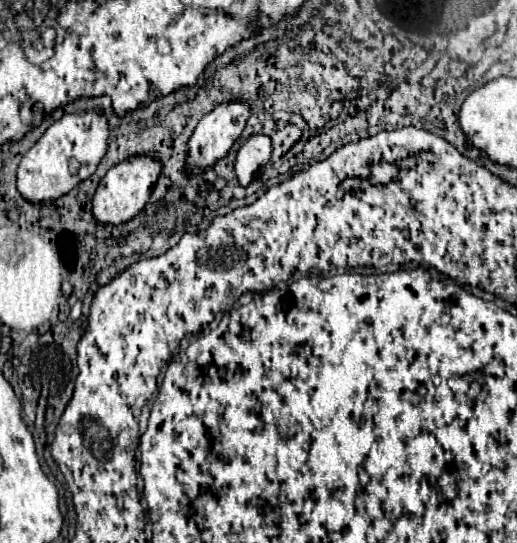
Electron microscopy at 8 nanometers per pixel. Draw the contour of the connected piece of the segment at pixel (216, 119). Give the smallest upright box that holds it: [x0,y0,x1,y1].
[188,100,250,168]

